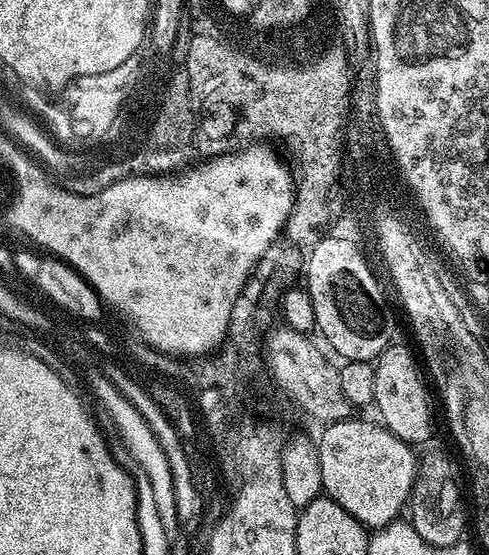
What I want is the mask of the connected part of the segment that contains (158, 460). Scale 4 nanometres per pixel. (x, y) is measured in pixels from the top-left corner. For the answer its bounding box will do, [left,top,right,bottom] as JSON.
[88,371,179,535]

